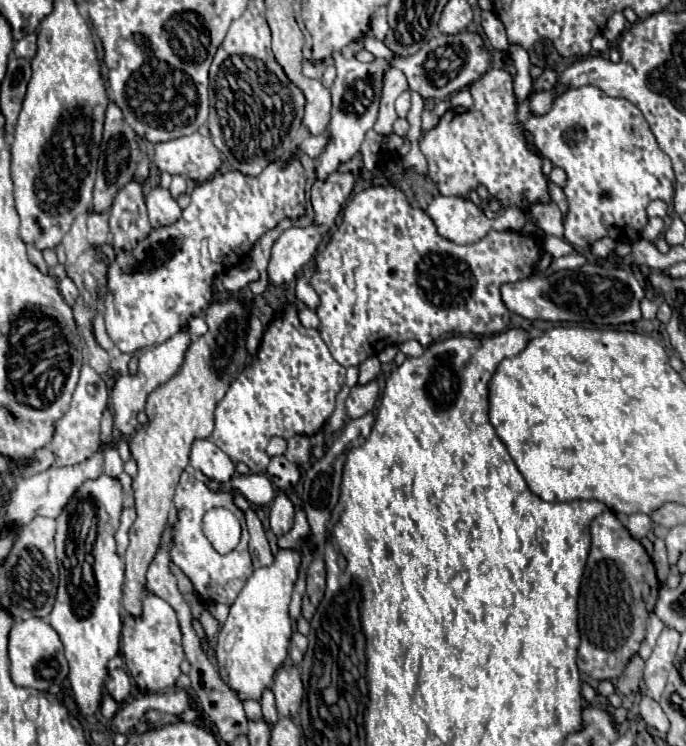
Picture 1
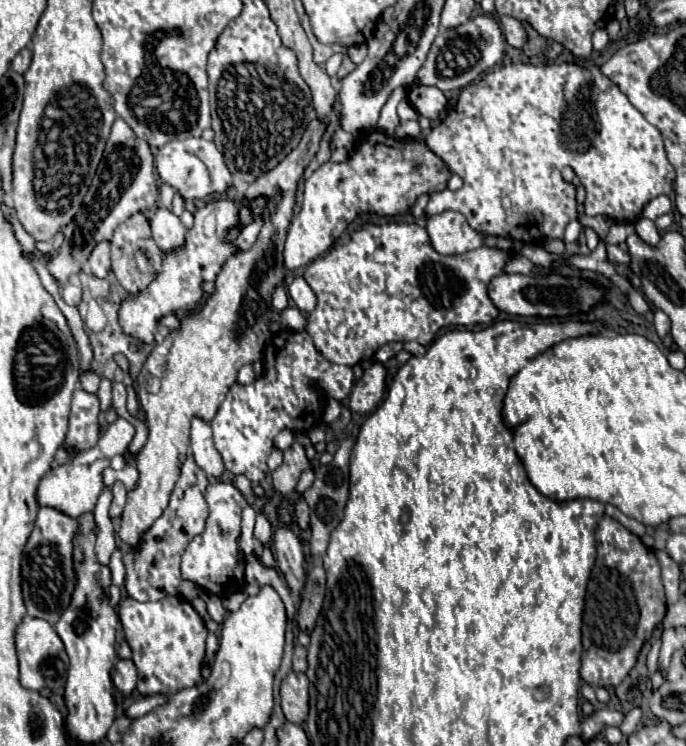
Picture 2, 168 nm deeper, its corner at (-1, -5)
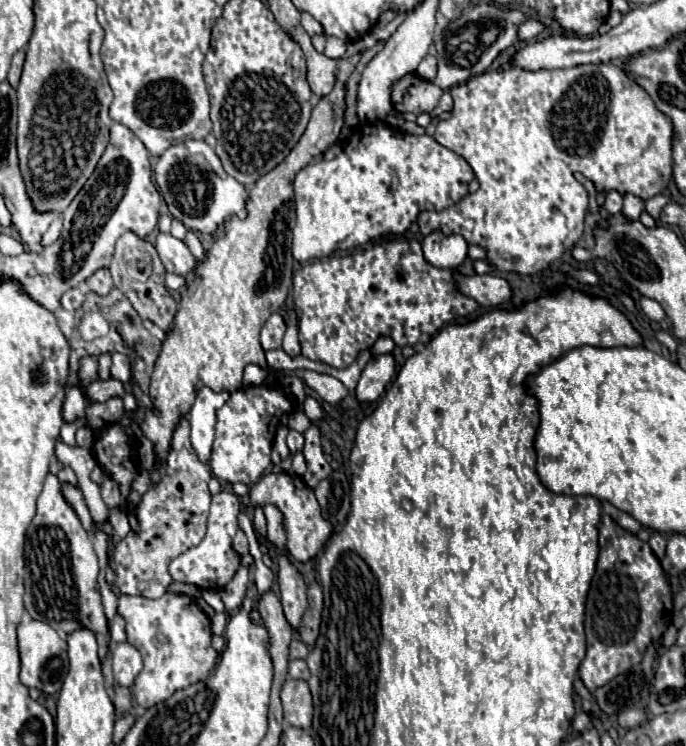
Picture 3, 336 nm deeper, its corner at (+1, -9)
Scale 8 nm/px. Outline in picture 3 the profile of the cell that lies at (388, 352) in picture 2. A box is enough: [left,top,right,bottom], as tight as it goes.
[371,336,395,356]

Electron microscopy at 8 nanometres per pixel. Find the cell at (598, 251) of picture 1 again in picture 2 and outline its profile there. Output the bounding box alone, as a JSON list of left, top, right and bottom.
[605,222,635,244]

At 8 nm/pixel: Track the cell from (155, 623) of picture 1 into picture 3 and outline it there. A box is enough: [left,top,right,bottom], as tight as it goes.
[117,592,219,708]

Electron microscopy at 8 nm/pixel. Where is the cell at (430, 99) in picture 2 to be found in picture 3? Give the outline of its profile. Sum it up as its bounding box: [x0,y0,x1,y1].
[391,74,443,116]

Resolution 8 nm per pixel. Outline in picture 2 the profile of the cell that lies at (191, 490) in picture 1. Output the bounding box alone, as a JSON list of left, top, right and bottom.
[181,482,247,596]

